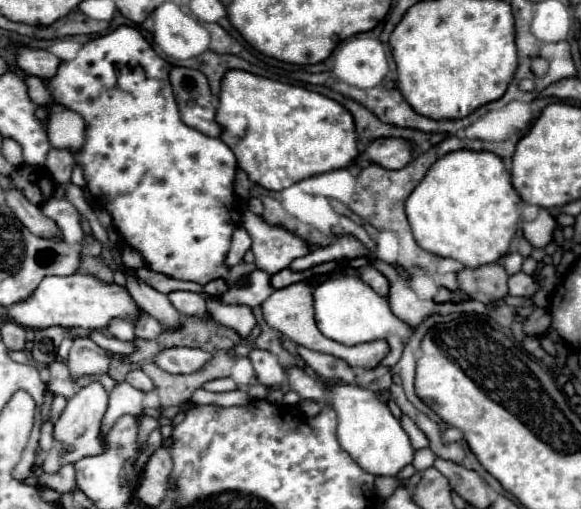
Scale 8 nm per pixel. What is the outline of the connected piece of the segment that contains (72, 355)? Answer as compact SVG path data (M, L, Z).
M77 337L73 339L73 347L67 357L67 367L71 371L71 377L81 375L103 375L109 369L111 355L101 349L95 341L89 337Z

